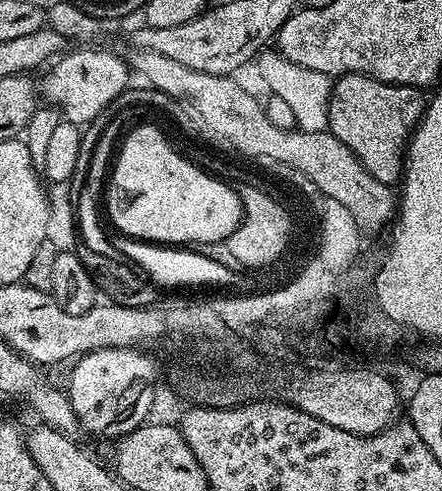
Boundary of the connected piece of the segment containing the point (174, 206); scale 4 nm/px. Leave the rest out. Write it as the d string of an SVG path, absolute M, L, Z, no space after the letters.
M138 125L121 138L108 184L104 189L104 209L110 212L110 221L119 234L138 238L140 241L161 243L175 247L206 247L217 241L226 243L241 219L238 215L243 211L241 199L234 185L222 189L225 180L212 176L206 181L204 170L195 166L186 157L181 157L170 146L170 141L154 125Z

